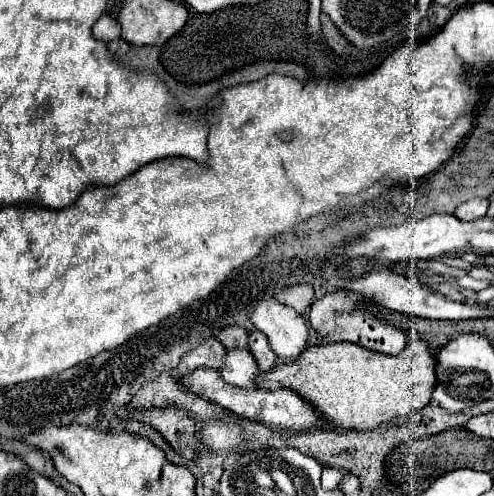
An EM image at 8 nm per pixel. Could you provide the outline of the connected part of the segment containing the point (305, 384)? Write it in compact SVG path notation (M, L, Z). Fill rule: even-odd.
M411 332L405 350L399 356L383 356L347 342L309 346L297 360L263 372L259 376L259 386L267 390L295 390L307 398L327 422L341 430L371 430L395 416L405 416L425 408L431 402L435 366L435 352L423 338Z

